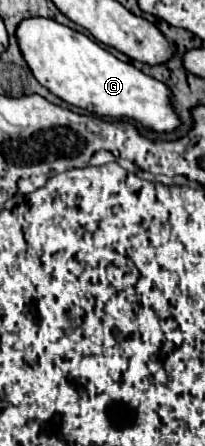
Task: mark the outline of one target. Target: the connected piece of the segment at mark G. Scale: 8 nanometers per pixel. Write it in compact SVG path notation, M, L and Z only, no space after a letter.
M27 18L19 24L17 38L33 76L67 104L97 116L133 118L143 128L159 134L179 128L181 120L173 108L171 88L143 74L133 64L115 58L89 36L51 18Z

